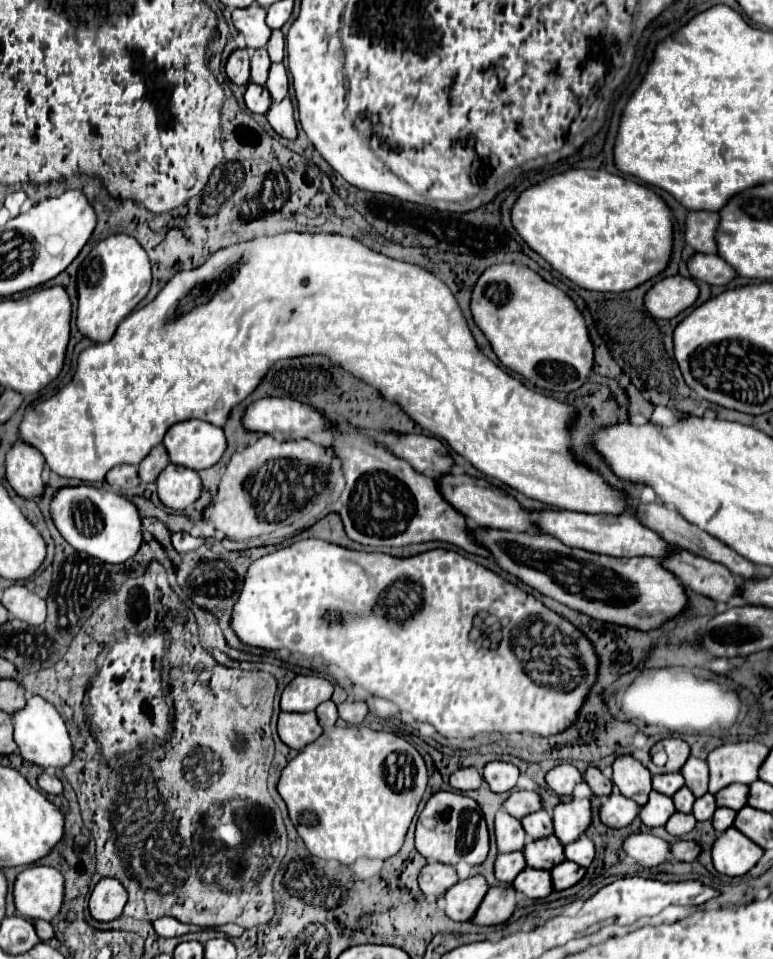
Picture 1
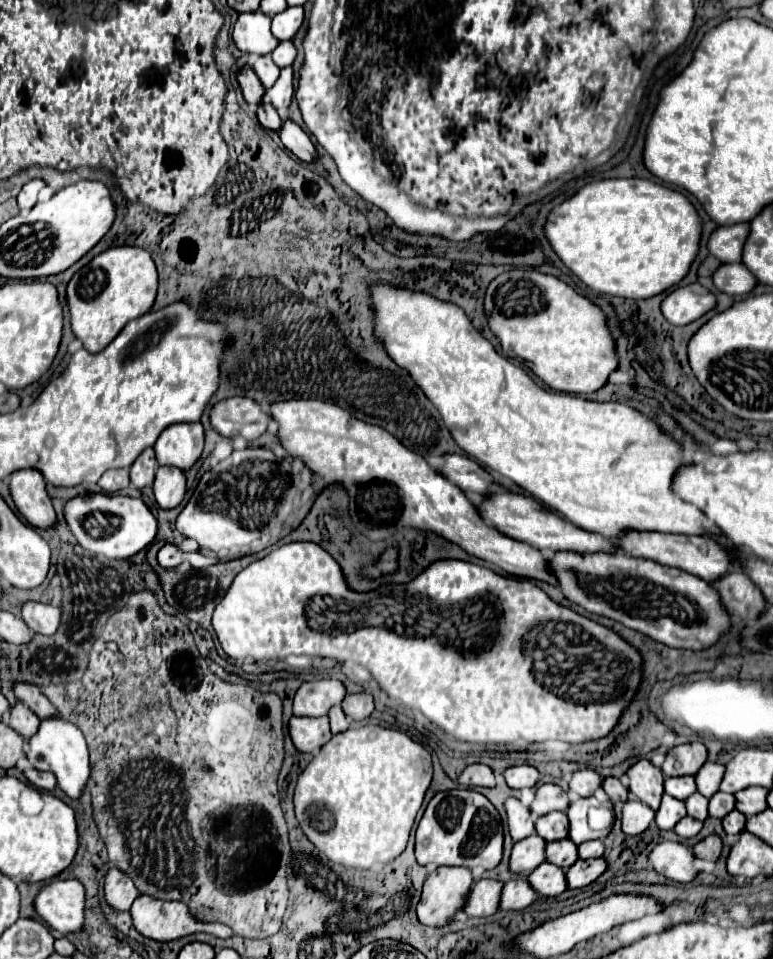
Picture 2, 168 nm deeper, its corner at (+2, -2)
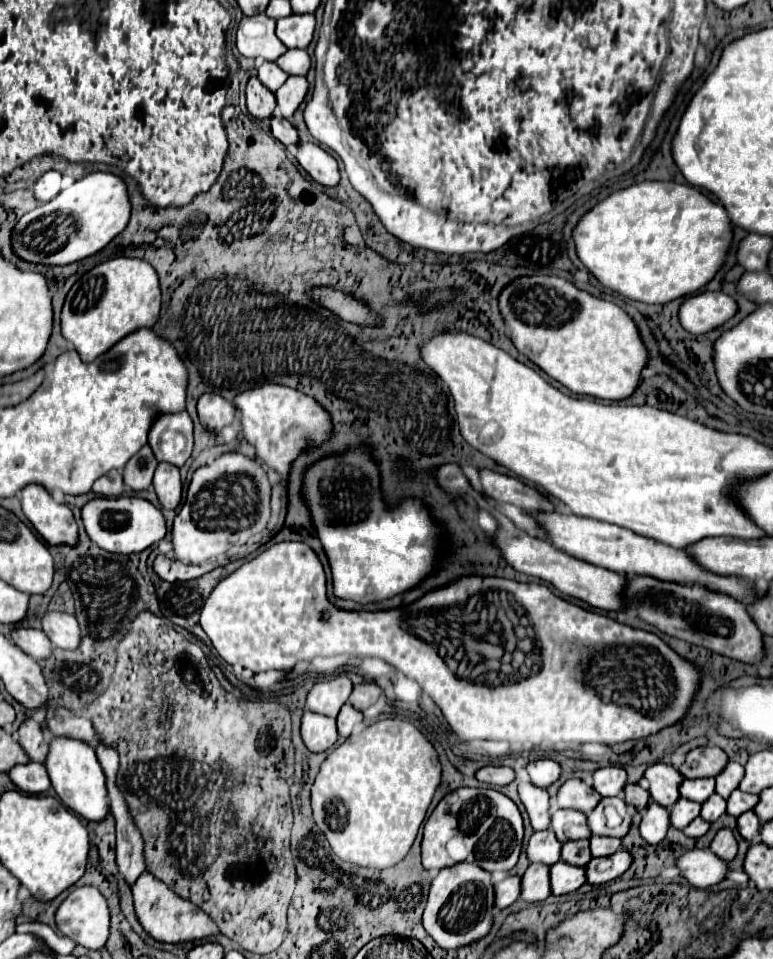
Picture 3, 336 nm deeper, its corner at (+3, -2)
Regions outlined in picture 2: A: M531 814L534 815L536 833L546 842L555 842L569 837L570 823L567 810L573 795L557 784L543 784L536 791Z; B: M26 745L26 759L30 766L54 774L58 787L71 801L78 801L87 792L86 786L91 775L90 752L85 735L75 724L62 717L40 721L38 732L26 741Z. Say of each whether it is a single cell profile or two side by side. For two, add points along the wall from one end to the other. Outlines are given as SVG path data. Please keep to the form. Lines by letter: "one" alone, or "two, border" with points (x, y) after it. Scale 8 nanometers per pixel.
A: two, border (566, 812), (553, 810), (536, 819)
B: one

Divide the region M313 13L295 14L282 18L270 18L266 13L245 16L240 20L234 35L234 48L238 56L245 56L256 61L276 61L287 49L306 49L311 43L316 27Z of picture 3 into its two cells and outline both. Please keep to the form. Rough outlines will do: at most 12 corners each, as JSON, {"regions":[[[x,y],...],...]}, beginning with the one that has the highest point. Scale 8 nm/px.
{"regions":[[[244,15],[234,35],[236,54],[276,61],[287,49],[276,19]],[[313,13],[276,19],[286,49],[306,49],[316,27]]]}

